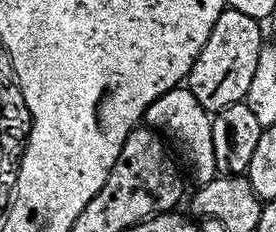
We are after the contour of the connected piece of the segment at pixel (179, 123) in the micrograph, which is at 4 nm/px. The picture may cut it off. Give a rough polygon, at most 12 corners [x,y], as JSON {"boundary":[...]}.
{"boundary":[[189,88],[160,94],[145,123],[190,167],[195,185],[219,175],[212,116]]}

